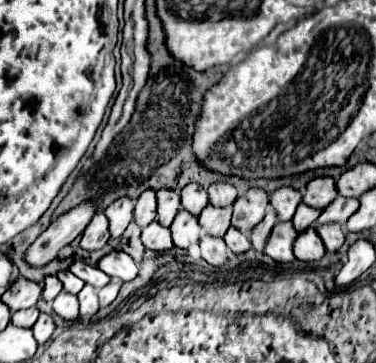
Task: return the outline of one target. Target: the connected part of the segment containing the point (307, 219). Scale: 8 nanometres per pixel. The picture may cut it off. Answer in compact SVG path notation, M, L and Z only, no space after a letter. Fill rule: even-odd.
M300 203L298 209L296 209L296 213L294 213L294 217L292 217L294 229L300 233L300 231L312 227L316 223L316 219L318 219L320 213L322 213L322 209L314 209L314 207L308 207L308 205Z

